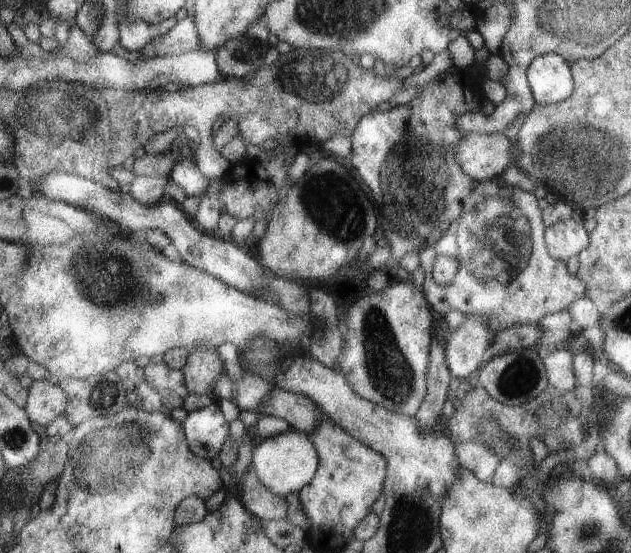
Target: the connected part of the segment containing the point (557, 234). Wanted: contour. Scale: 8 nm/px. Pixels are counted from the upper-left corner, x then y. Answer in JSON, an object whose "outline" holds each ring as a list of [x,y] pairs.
{"outline":[[[569,217],[544,229],[543,240],[547,254],[553,260],[565,263],[588,245],[588,233],[581,223]]]}

